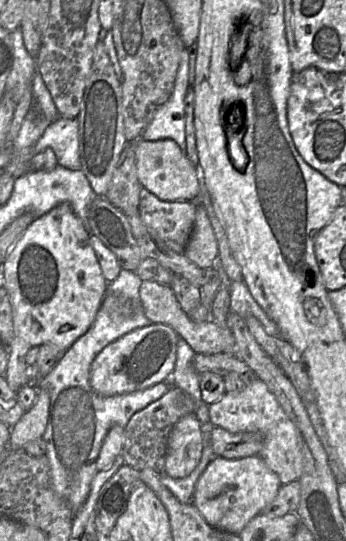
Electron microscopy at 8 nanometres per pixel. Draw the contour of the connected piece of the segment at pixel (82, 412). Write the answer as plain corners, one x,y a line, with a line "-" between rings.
121,269
118,277
109,283
108,291
130,298
135,304
135,314
130,318
111,317
108,310
101,307
91,327
72,344
58,365
46,377
28,384
49,391
50,414
43,439
50,478
54,491
72,509
73,518
88,498
92,480
98,473
96,462
108,431
115,425
125,428
137,412
160,399
170,388
170,383
160,382
143,390
105,396
95,391
90,383
91,365
107,345
137,328
152,324
140,303
141,283
142,279
134,271

